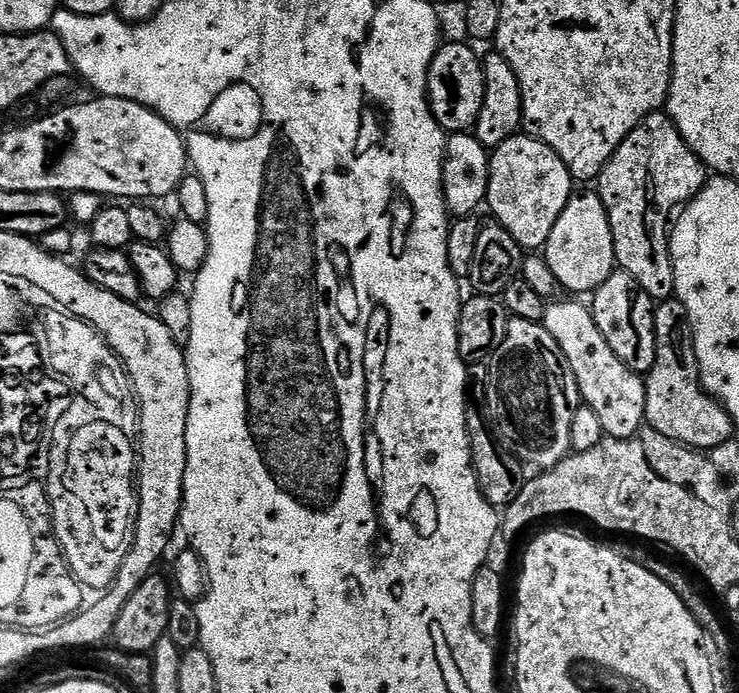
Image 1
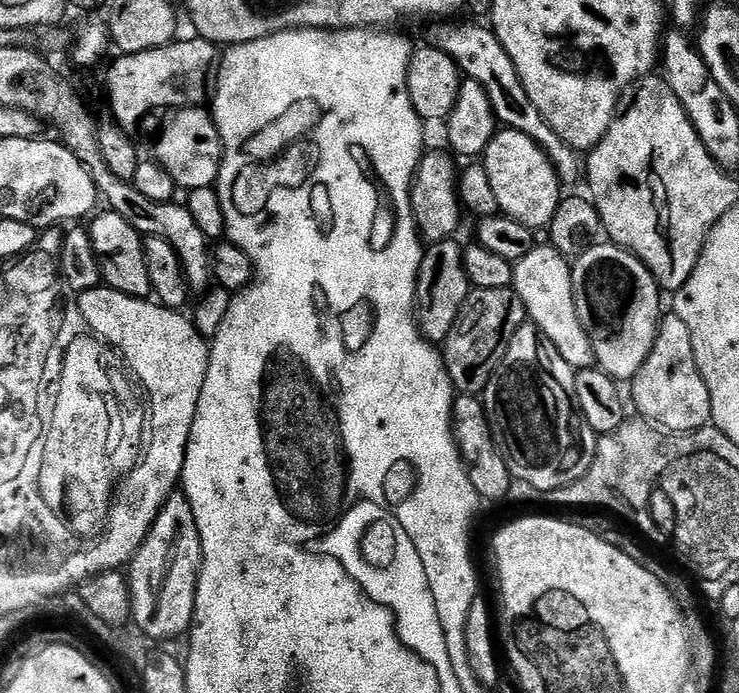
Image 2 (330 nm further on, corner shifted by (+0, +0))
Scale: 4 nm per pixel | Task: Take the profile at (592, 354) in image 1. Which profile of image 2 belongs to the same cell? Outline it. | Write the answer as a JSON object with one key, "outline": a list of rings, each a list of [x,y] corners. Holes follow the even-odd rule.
{"outline":[[[533,246],[523,258],[515,261],[511,287],[522,298],[527,319],[537,324],[542,334],[554,342],[558,354],[566,358],[573,370],[579,370],[593,367],[594,357],[592,343],[588,341],[588,330],[578,311],[578,292],[572,289],[572,268],[568,260],[569,257],[556,247]]]}

